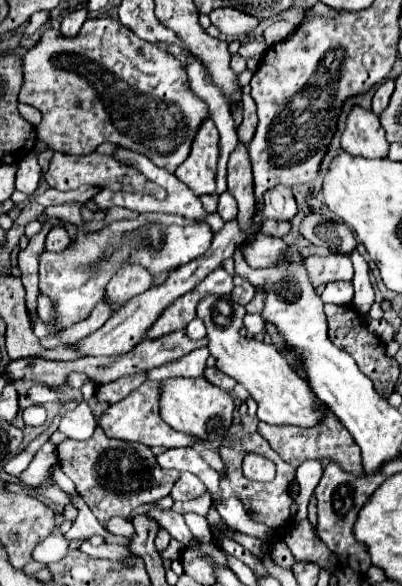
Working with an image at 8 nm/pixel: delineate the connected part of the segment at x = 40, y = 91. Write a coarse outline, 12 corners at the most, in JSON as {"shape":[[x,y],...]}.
{"shape":[[119,20],[47,28],[19,102],[65,154],[175,172],[209,106]]}

